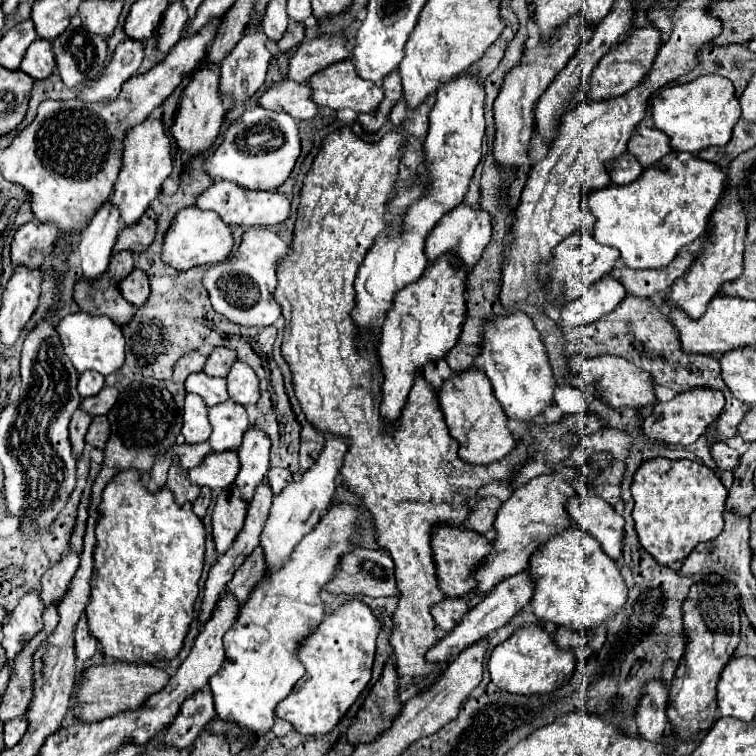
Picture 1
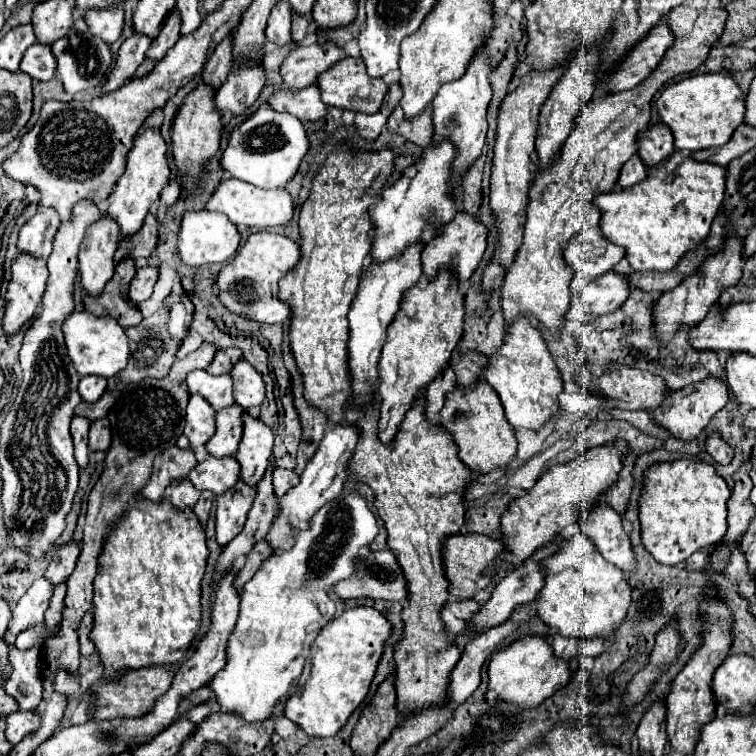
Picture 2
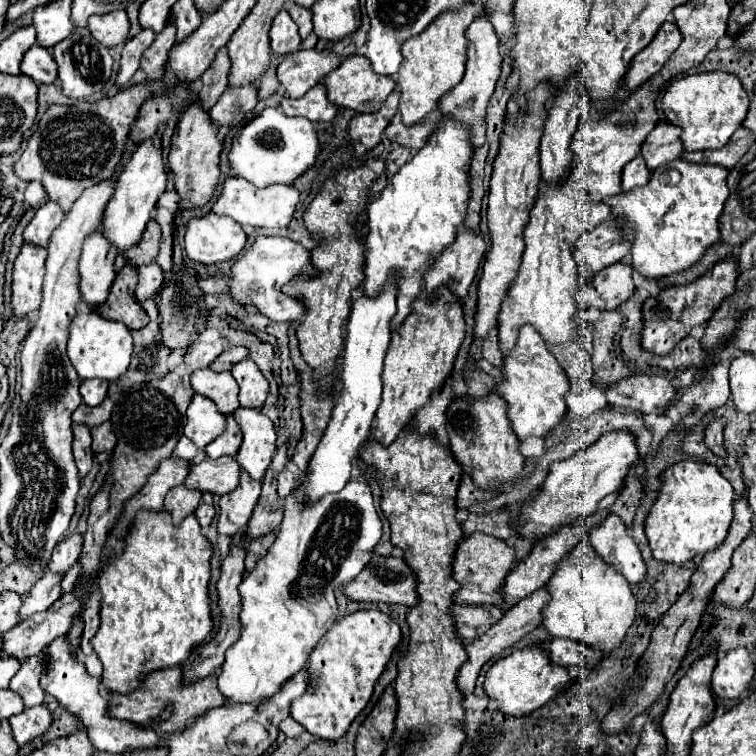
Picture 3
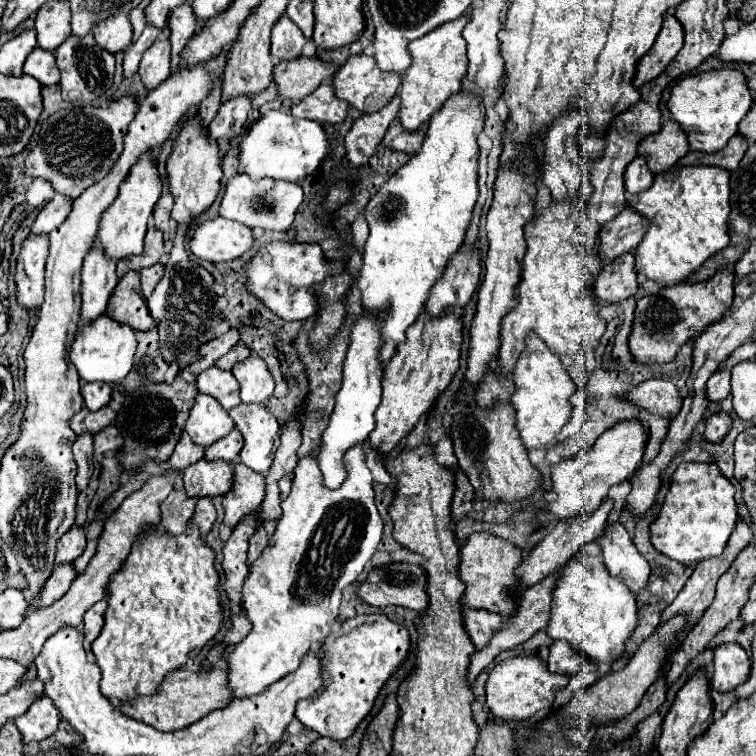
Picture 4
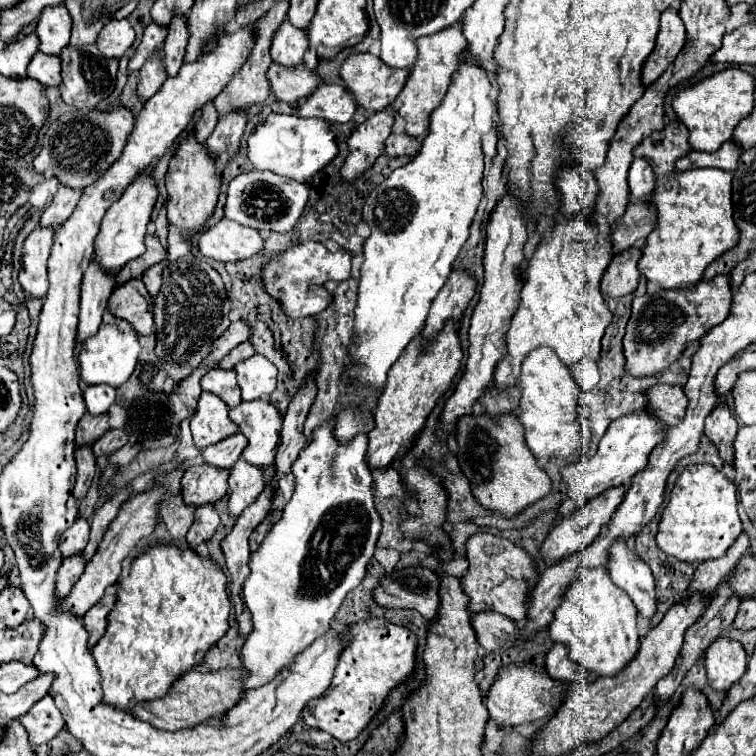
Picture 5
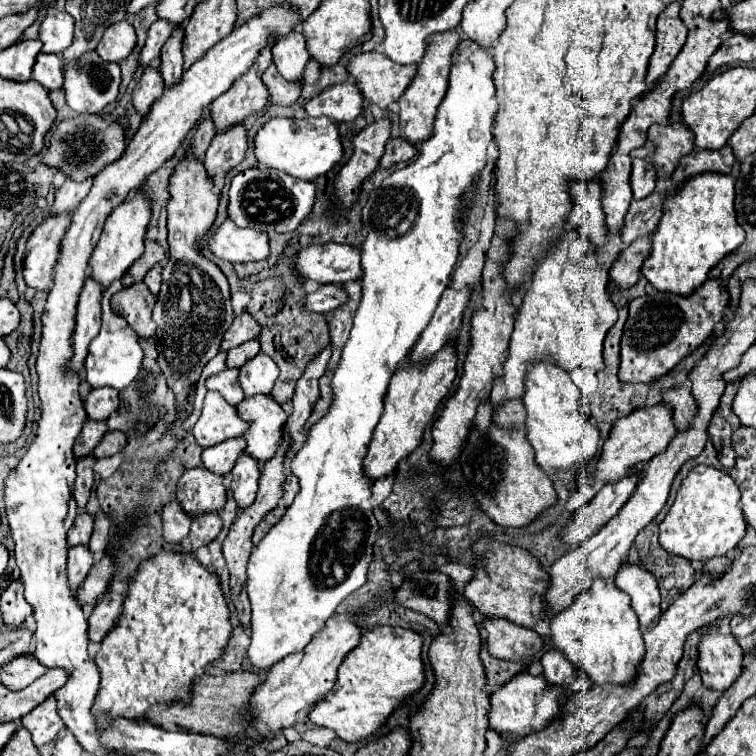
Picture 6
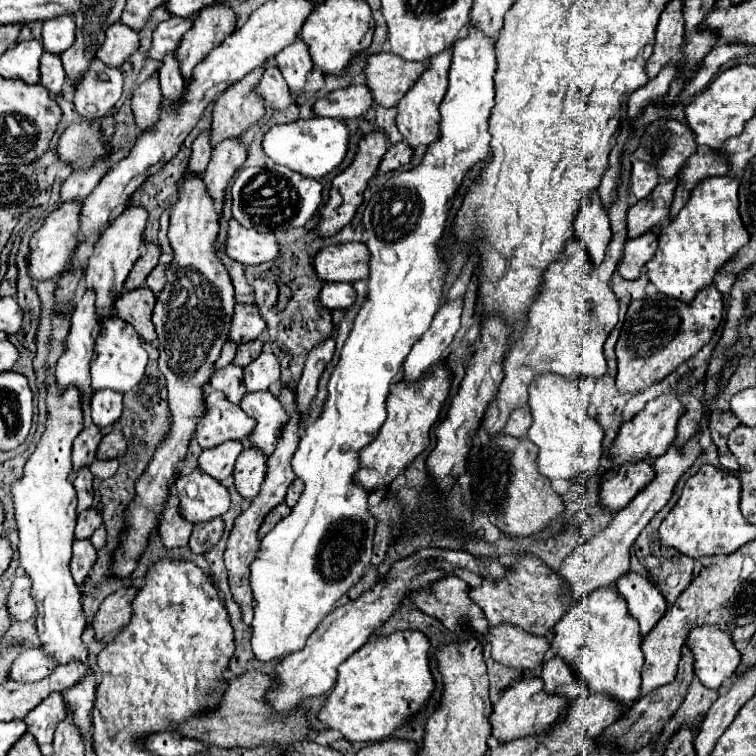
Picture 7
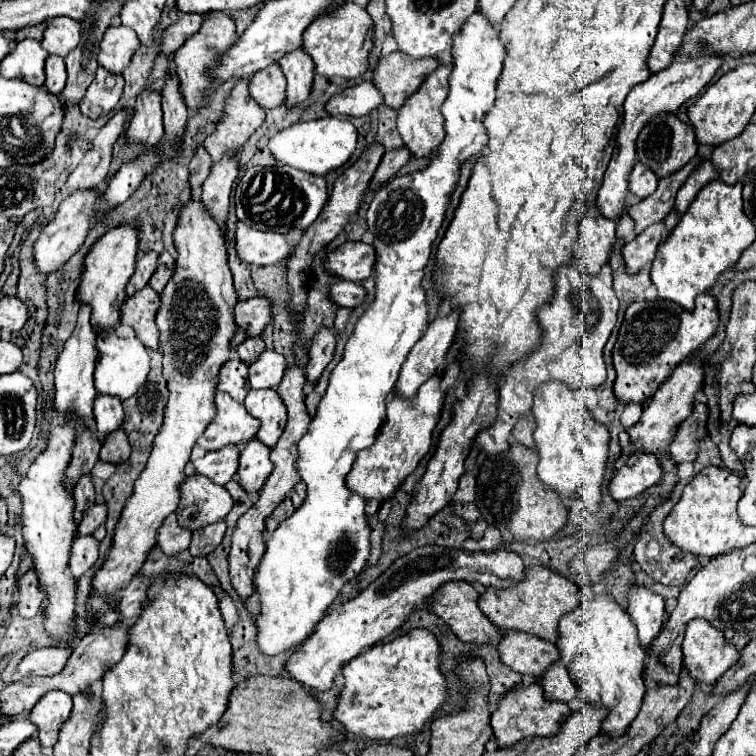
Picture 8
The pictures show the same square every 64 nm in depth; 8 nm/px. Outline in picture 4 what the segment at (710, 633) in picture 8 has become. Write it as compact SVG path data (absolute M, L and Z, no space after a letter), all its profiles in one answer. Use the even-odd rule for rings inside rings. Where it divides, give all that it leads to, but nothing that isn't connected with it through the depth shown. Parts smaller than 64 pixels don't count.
M726 642L714 648L714 674L710 680L712 690L732 692L734 686L742 684L750 672L750 658L744 648L736 642Z

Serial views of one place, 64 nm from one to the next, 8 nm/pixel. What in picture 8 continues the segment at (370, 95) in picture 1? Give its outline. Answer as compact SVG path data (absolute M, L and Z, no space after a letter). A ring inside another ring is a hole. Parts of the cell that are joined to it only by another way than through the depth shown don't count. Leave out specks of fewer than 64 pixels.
M392 52L380 58L372 82L382 90L384 102L398 110L436 68L436 58L412 58L404 52Z

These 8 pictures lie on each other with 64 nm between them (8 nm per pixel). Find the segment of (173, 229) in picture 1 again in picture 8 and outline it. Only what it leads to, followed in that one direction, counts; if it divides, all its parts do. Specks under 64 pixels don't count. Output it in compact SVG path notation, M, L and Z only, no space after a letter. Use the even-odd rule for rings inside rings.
M242 222L236 226L236 252L250 264L278 264L290 256L290 244L284 234L260 232Z

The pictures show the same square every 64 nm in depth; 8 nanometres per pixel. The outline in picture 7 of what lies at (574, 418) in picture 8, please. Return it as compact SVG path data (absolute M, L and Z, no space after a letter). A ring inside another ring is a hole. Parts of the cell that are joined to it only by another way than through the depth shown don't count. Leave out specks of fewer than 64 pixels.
M546 374L534 380L530 386L530 412L532 426L528 438L538 446L538 472L550 480L572 482L578 474L586 478L596 476L602 460L602 440L604 428L586 412L582 400L578 398L580 390L574 380L564 380L562 376Z

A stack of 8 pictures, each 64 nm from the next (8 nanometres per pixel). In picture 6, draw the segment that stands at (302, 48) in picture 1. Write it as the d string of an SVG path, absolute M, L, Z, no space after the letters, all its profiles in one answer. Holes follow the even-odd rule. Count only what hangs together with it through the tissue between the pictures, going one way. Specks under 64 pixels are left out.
M274 64L262 74L262 82L266 84L266 88L270 92L272 104L292 106L300 98L302 84L290 84L290 82L282 80L282 76L278 76L278 70L274 68Z

